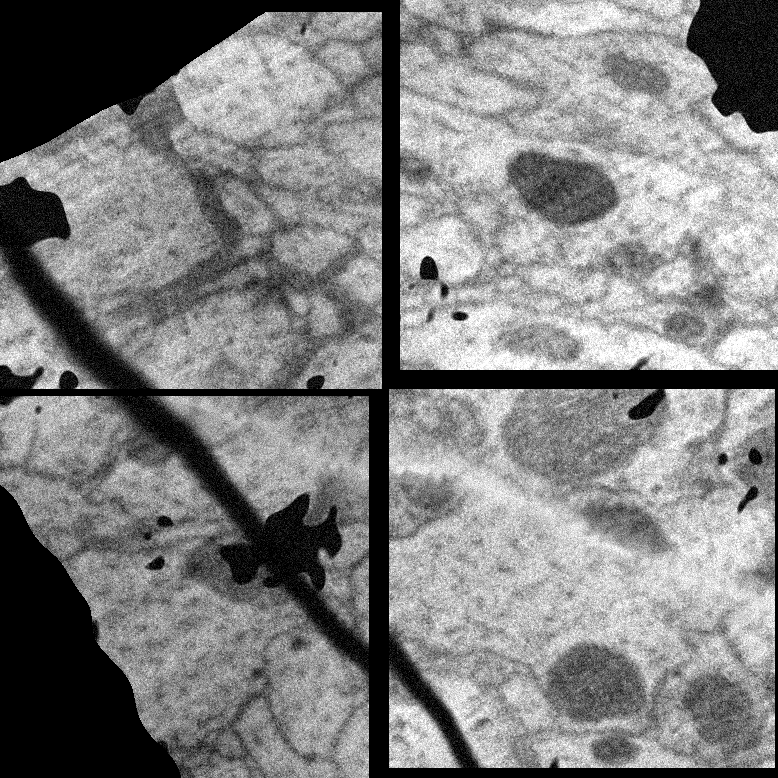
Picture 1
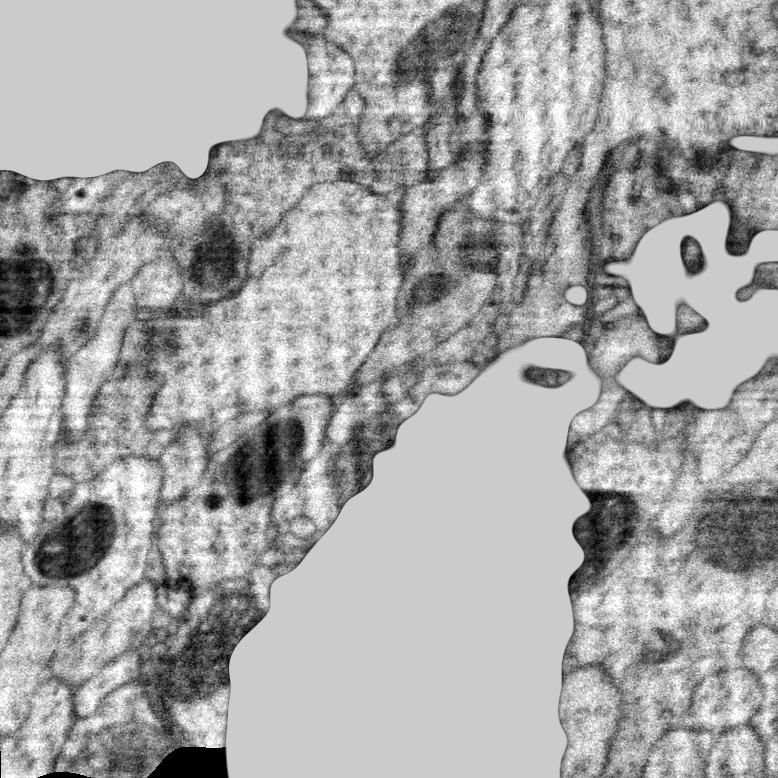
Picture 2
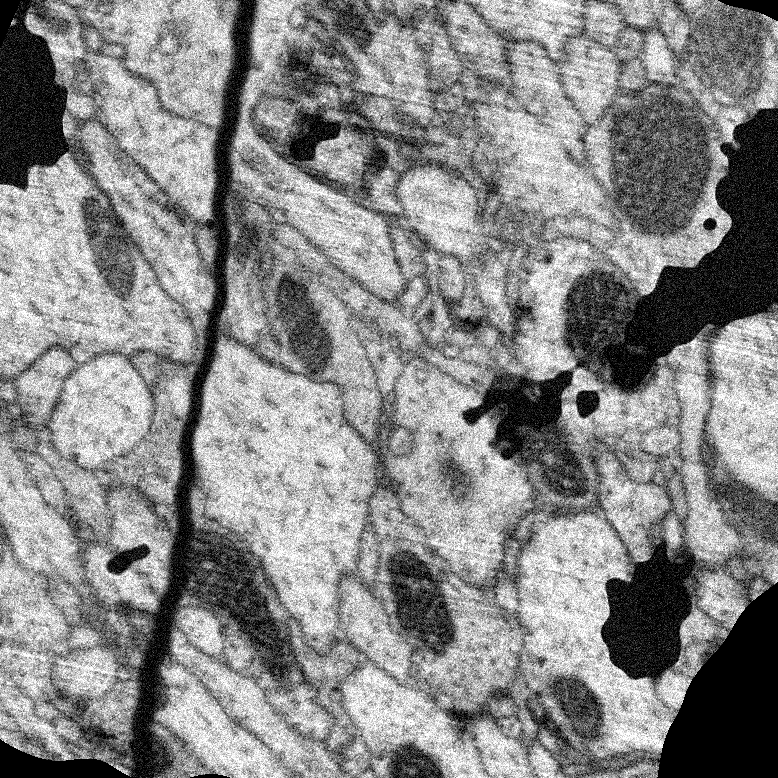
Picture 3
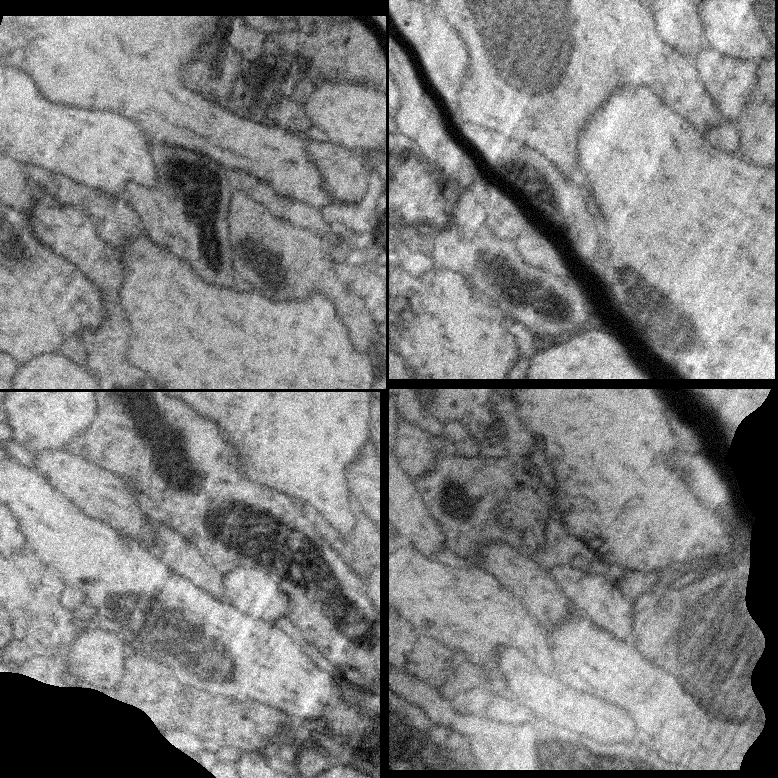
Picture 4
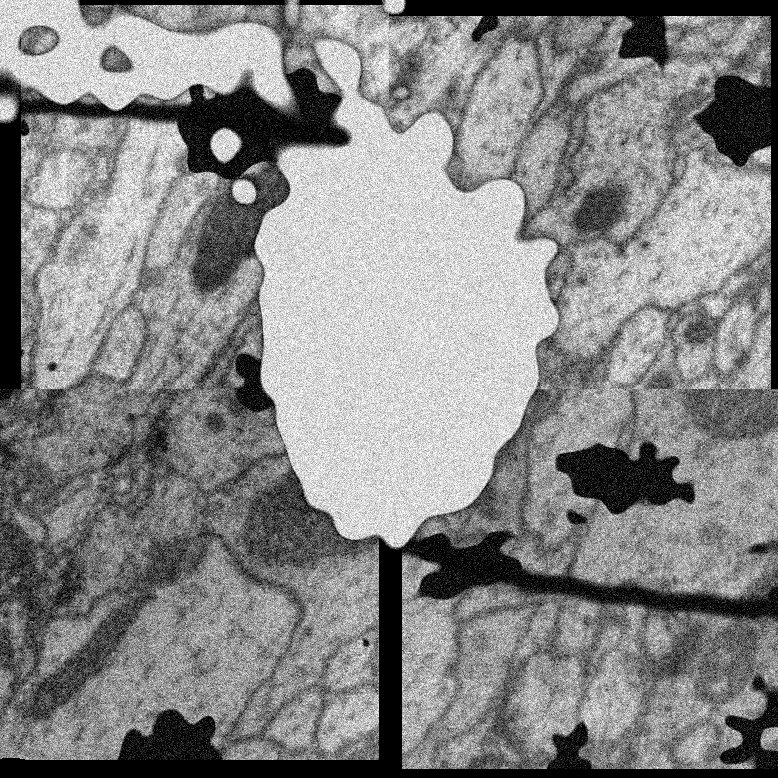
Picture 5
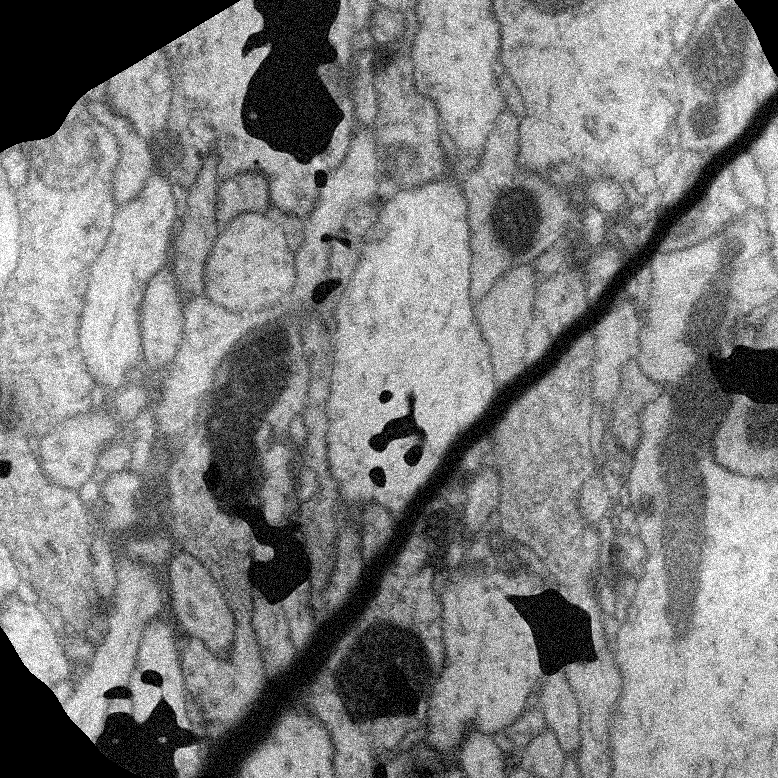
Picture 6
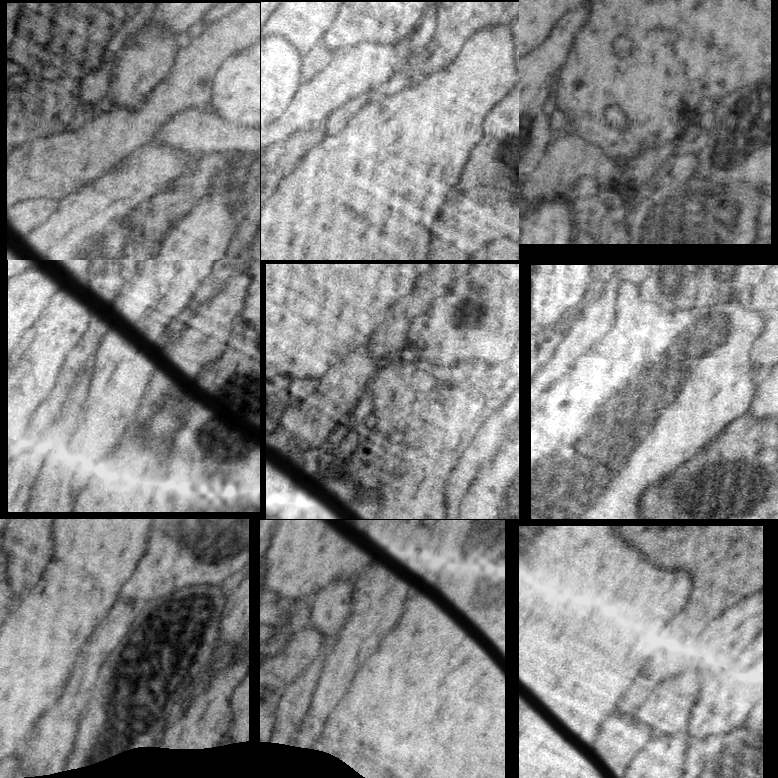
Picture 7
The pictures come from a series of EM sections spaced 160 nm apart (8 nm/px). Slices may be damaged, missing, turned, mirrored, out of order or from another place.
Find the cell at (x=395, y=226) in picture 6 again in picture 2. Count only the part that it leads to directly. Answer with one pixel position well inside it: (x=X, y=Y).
(x=306, y=319)

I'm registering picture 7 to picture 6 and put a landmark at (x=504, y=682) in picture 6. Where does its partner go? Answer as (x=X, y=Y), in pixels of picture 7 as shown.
(x=288, y=588)

